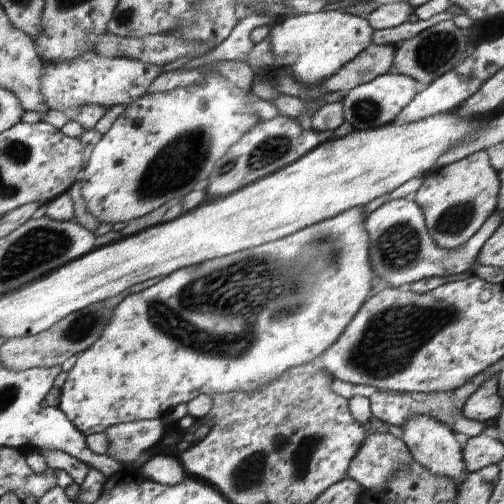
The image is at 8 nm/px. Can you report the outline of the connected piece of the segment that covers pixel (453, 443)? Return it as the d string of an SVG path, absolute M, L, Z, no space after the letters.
M417 415L406 419L402 428L404 434L402 434L401 440L410 450L412 459L421 463L433 474L451 477L459 488L465 475L466 464L463 458L464 451L460 448L458 440L456 440L456 432L429 415Z

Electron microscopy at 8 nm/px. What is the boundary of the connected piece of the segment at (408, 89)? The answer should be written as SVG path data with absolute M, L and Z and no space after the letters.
M389 71L351 89L341 101L343 118L355 131L368 131L392 124L394 118L417 96L416 81L412 77Z

